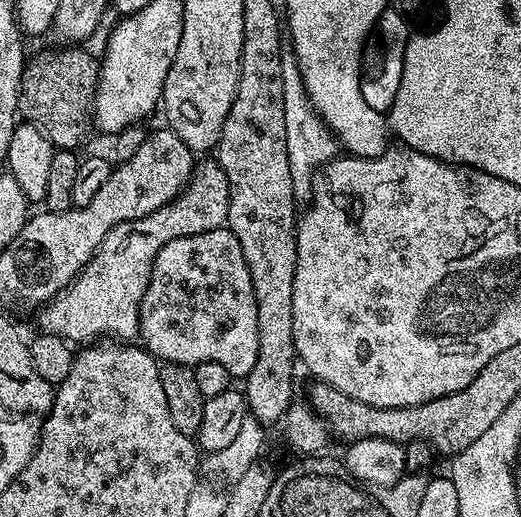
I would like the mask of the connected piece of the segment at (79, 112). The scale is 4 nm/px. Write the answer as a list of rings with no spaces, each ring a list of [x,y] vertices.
[[[56,48],[53,54],[40,54],[24,67],[24,75],[20,81],[18,110],[23,121],[34,122],[40,131],[52,141],[57,150],[75,151],[76,146],[84,142],[90,130],[90,111],[92,100],[96,96],[96,81],[100,79],[100,67],[97,55],[92,55],[88,48]]]

